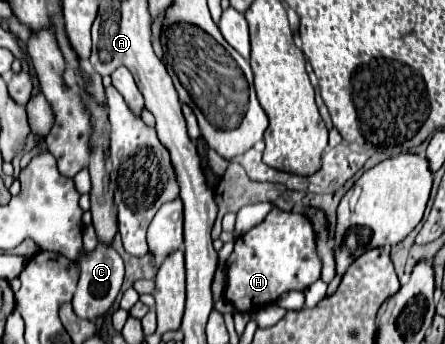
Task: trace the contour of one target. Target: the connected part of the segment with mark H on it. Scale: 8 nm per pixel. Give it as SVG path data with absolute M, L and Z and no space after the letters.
M271 209L269 215L255 225L249 233L237 237L235 249L227 259L227 285L225 285L225 299L241 313L253 313L263 309L269 303L275 303L287 291L303 291L311 283L321 277L321 259L317 255L315 245L315 229L313 223L301 213L287 213L281 209Z

